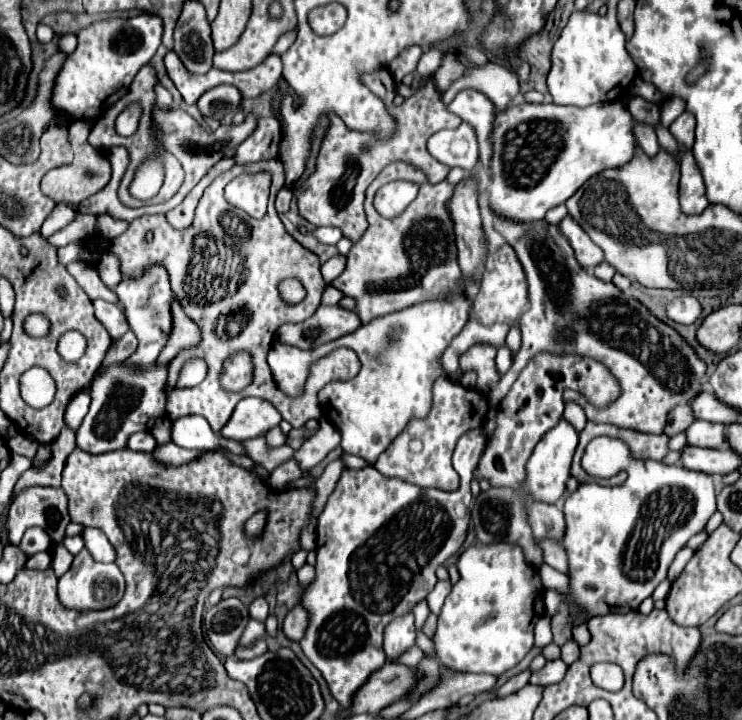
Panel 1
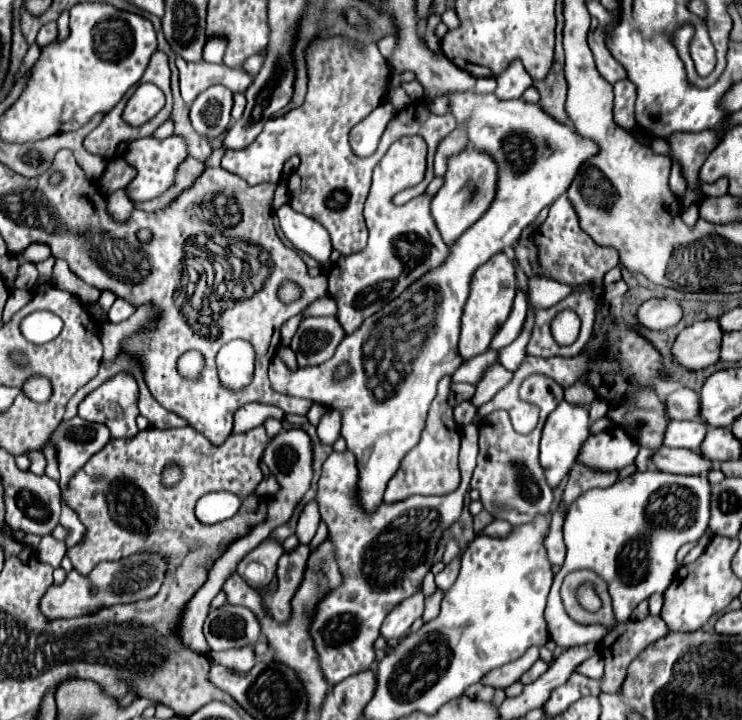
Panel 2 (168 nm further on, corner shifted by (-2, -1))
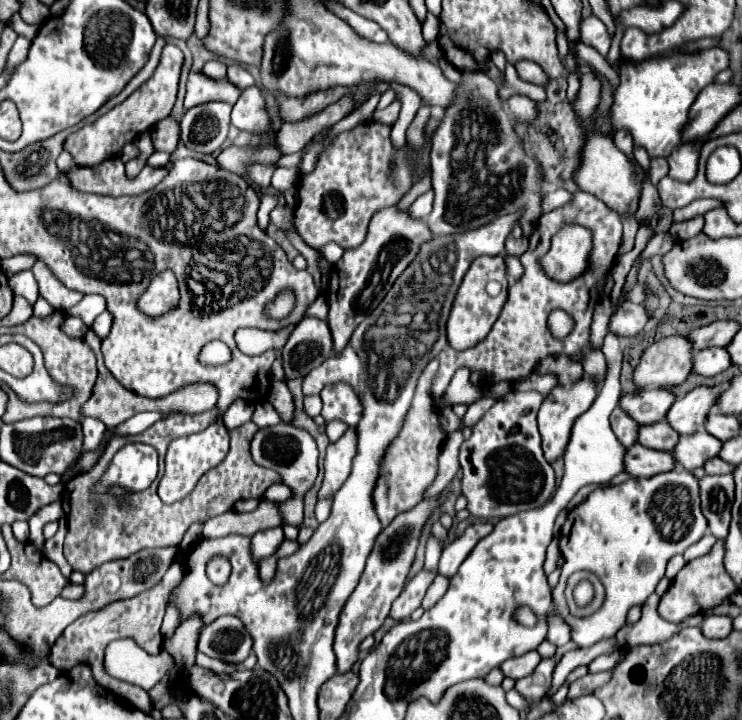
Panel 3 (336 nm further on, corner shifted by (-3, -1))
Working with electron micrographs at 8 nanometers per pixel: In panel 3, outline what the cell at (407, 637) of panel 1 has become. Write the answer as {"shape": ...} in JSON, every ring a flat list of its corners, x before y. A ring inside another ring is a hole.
{"shape":[[422,568,416,576,412,576,406,582,402,594,394,600,392,610,390,610,390,616,394,620,408,618,422,604,422,598,426,594,428,586,432,584,432,580,436,578,436,574,438,574,438,570,426,570,426,568]]}

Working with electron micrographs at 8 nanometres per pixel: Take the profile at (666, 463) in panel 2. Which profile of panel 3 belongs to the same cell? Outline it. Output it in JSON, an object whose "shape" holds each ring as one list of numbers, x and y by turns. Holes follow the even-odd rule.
{"shape":[[632,444,624,454,624,472,632,478,650,478,660,472,668,472,676,466,670,452,650,450,640,444]]}

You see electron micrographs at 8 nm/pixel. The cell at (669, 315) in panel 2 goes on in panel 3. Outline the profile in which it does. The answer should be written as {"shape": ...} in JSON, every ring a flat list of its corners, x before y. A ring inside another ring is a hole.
{"shape":[[624,302,614,310,608,330,620,338,628,338,628,336,640,334,646,328,648,320,650,316,644,310,644,306,634,304,634,302]]}

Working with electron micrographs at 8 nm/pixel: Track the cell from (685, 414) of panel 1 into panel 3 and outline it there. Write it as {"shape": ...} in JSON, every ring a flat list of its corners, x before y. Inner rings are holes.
{"shape":[[614,408,610,414,610,426,612,432,616,434,618,442,624,448,630,448,632,444,636,444,636,422,622,410,622,408]]}

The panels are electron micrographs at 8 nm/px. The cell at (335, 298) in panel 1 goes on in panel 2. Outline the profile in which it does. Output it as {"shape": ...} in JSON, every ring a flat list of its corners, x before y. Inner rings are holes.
{"shape":[[301,314,295,315,290,318,281,328,281,344,288,347,290,342,297,331,300,323,304,320]]}

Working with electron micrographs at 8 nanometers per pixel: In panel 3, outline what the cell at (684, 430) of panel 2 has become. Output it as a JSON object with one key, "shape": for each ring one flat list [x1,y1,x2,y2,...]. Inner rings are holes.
{"shape":[[656,422,656,424,648,424,648,426,640,426,636,442,646,448,652,448,652,450,670,452,672,444,676,444,676,440,678,440,678,436,676,436,676,432,672,432,672,428,668,428,668,424]]}

